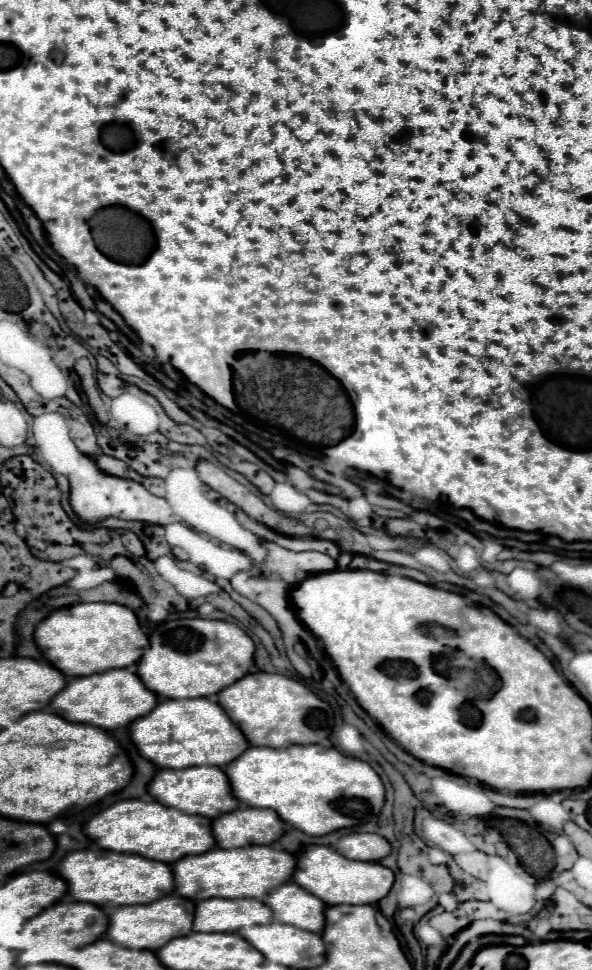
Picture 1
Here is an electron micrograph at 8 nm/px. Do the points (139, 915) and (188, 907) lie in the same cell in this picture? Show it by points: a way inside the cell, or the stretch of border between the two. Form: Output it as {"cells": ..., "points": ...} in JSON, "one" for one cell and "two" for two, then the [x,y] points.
{"cells":"one","points":[[175,901]]}

